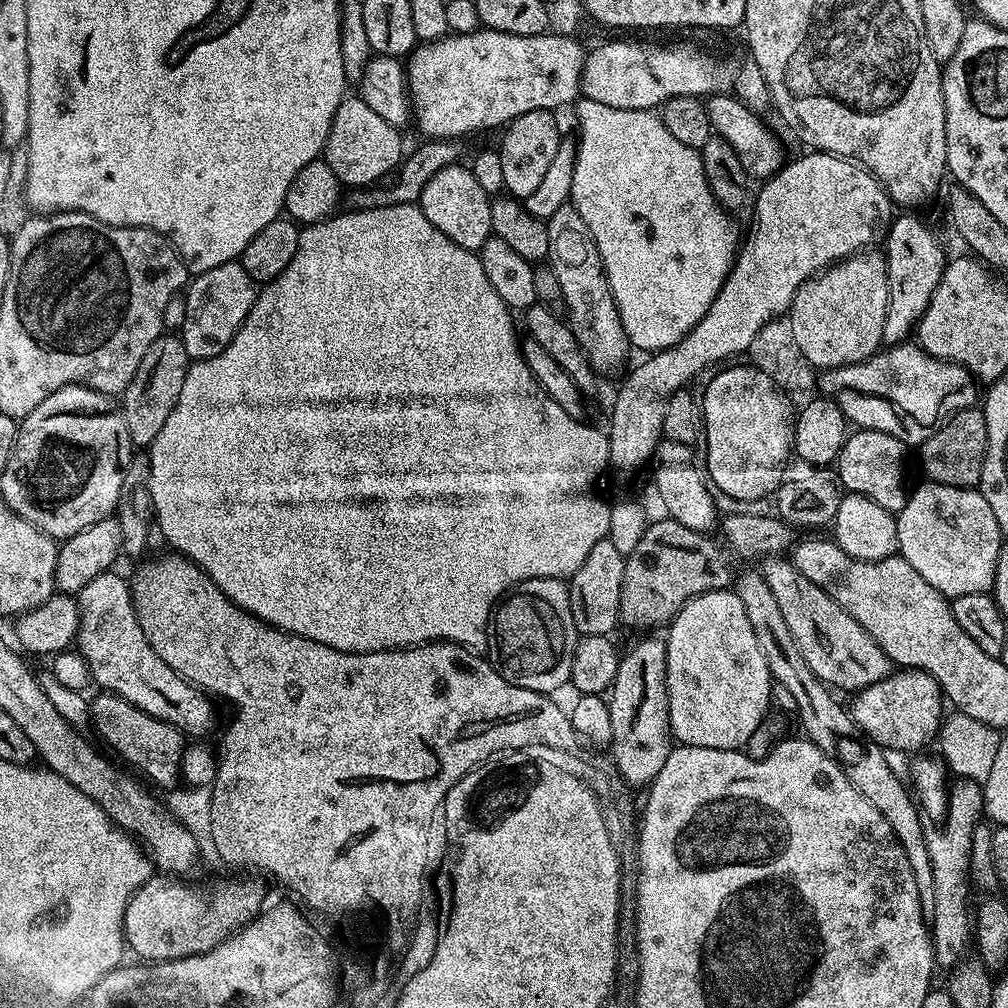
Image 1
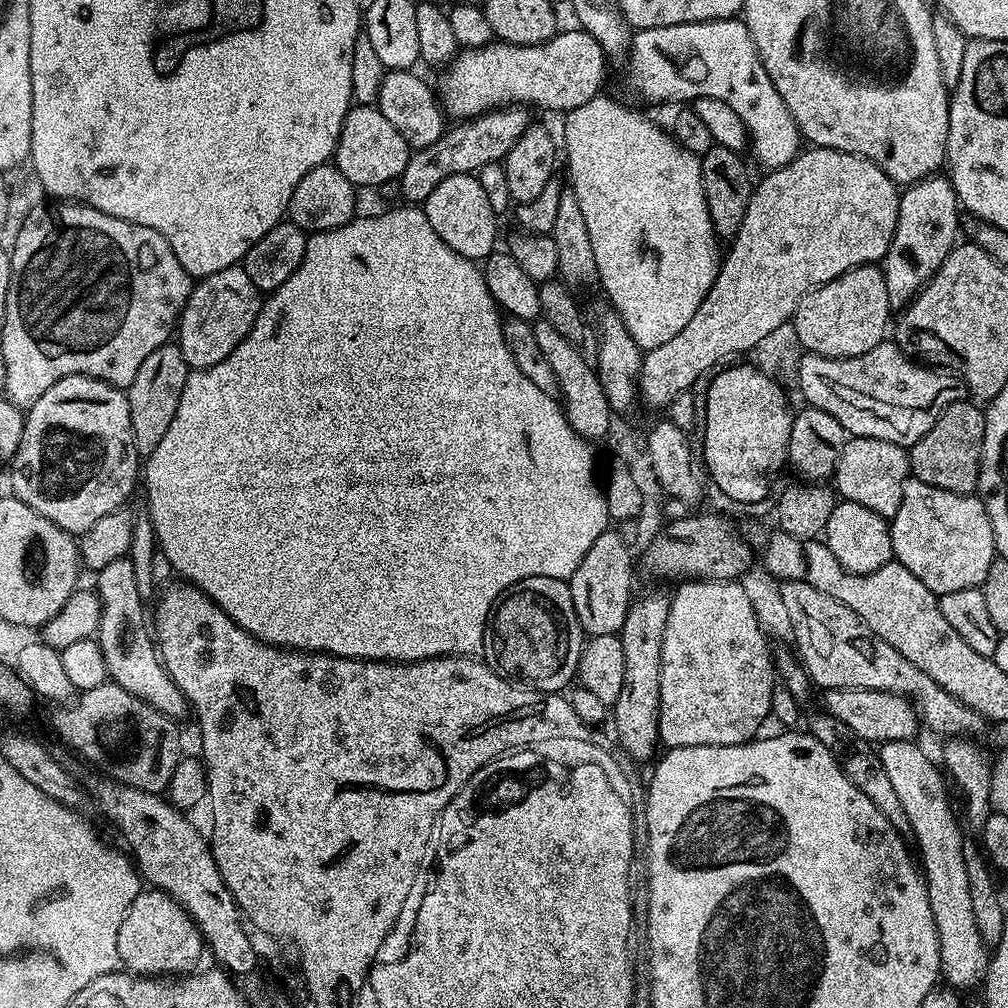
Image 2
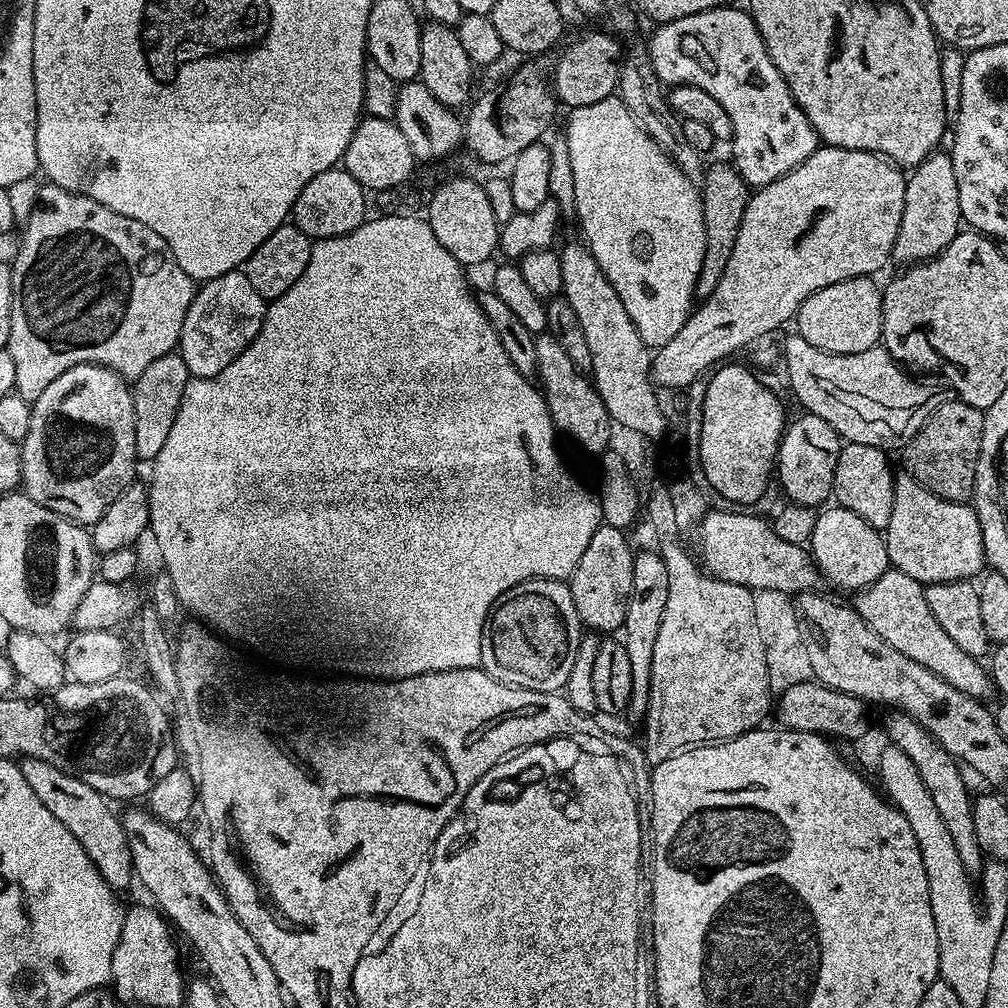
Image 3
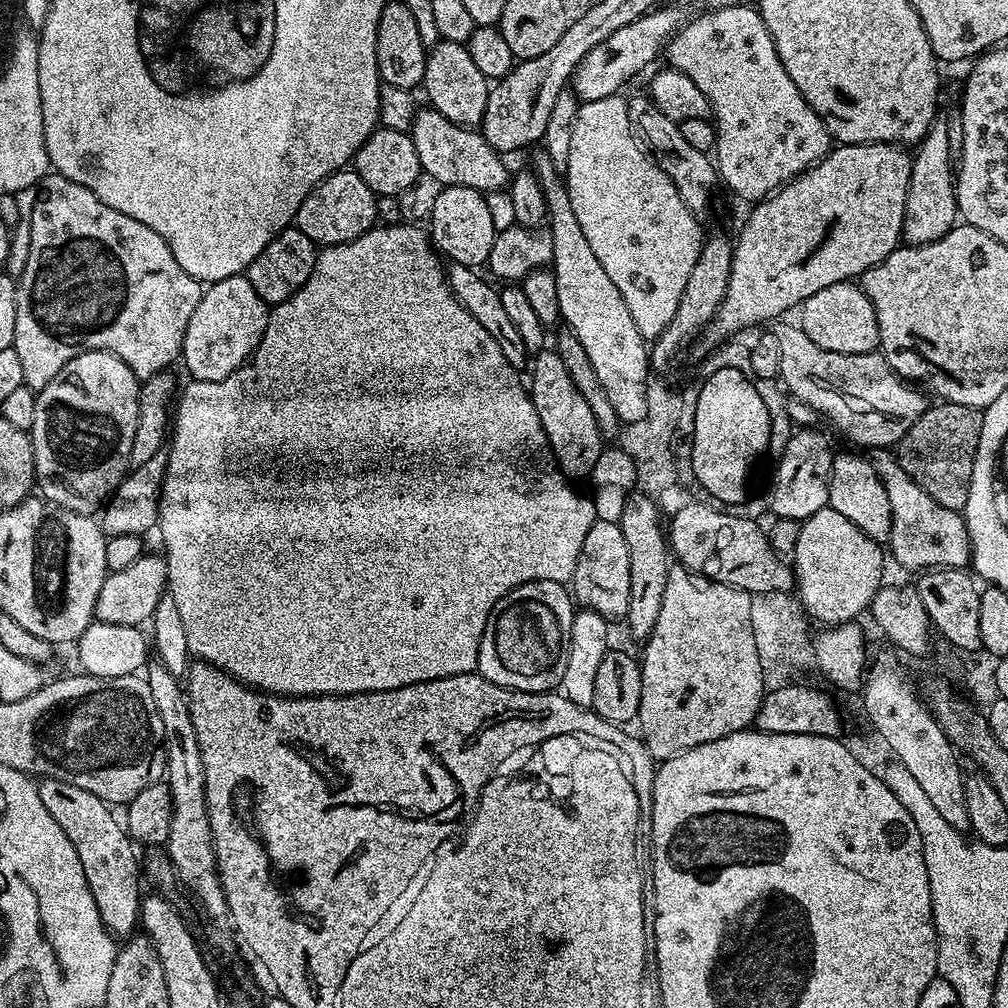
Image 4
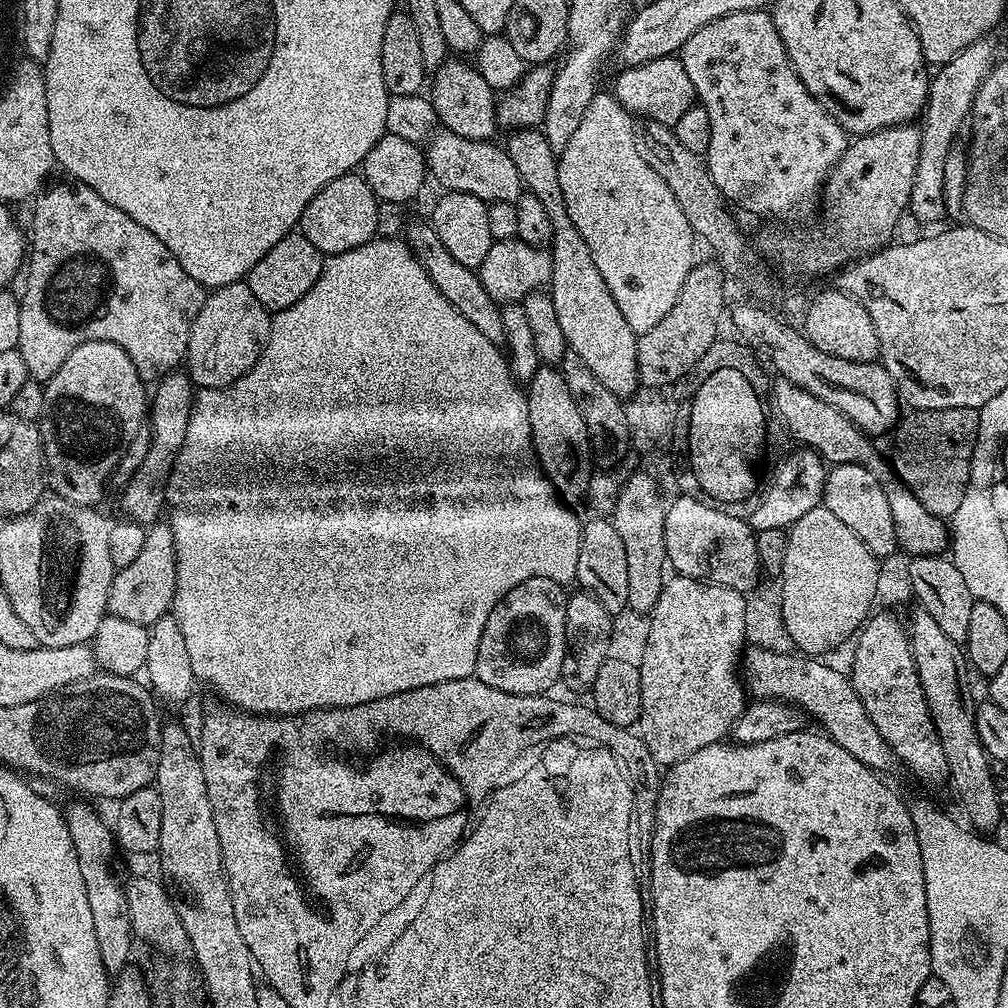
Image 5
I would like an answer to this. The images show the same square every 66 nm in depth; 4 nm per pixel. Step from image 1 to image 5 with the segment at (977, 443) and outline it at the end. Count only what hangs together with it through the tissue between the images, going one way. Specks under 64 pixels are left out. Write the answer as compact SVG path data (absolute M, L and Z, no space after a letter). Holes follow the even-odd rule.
M947 408L925 412L916 410L908 415L899 421L895 429L896 449L892 456L890 452L890 463L901 482L930 514L950 518L954 510L958 510L962 494L966 494L968 489L980 413L974 408Z

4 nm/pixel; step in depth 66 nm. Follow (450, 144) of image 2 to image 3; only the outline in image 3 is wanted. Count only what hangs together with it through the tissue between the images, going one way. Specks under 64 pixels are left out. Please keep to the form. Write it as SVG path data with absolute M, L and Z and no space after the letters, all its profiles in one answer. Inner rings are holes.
M544 58L529 59L527 62L524 62L528 64L522 65L521 68L518 69L517 72L514 73L513 76L510 77L509 80L505 82L505 84L500 84L497 86L497 88L492 88L489 90L489 92L482 93L480 97L478 97L479 95L477 95L475 99L471 101L470 109L472 108L472 113L469 114L468 120L466 116L466 119L463 121L464 138L463 138L462 144L465 149L468 147L469 150L472 151L473 154L476 155L477 158L480 159L482 163L484 164L504 164L505 163L504 165L507 165L509 162L515 160L518 154L522 154L522 150L526 150L526 146L530 146L531 144L537 143L537 141L539 141L541 137L543 137L540 135L542 135L543 132L546 131L547 128L551 126L552 119L554 119L556 116L556 108L558 109L558 101L552 91L552 86L549 80L550 64L547 64L547 62L544 60L547 60L547 59L544 59Z

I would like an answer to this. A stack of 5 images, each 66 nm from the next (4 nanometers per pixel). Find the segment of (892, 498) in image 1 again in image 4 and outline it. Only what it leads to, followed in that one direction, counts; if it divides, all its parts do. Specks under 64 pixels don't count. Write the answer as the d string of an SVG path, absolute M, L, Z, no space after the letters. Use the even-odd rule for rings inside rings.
M852 452L833 455L832 473L828 483L828 507L838 510L838 514L850 518L862 534L866 534L874 543L887 545L892 538L892 511L890 498L886 498L886 486L878 478L871 459L867 455L855 456Z

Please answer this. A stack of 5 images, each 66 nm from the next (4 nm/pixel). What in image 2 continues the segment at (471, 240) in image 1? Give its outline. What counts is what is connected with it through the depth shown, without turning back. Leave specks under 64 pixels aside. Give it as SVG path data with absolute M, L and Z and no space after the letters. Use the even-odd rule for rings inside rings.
M454 174L446 182L434 186L430 198L426 198L422 210L434 226L434 234L450 246L452 252L462 254L462 258L473 262L483 262L492 255L496 244L496 220L498 214L490 210L490 201L482 191L479 179L472 174Z

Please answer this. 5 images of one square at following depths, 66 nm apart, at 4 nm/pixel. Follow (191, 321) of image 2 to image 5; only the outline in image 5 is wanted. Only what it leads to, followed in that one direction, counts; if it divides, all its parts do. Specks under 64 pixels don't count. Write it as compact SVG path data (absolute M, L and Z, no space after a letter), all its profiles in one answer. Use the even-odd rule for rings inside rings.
M247 282L213 288L205 295L202 310L194 318L186 357L186 372L197 389L228 388L256 365L270 334L272 316L254 298Z

